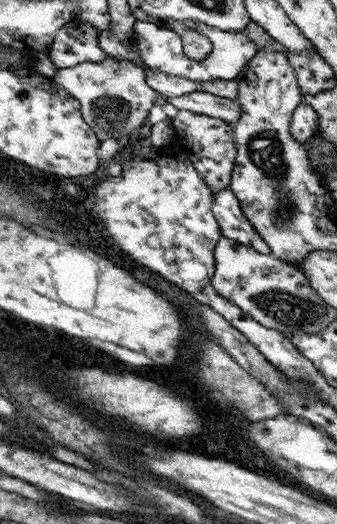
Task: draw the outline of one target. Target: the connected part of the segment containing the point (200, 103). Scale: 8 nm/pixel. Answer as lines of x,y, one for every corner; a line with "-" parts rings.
197,90
181,97
165,98
179,110
191,110
193,113
219,118
230,124
235,123
242,114
242,107
237,100
219,97
203,90

